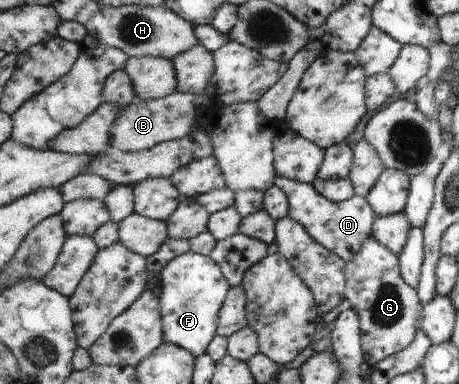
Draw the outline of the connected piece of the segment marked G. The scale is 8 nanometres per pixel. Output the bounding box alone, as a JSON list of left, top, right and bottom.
[345,237,419,367]

